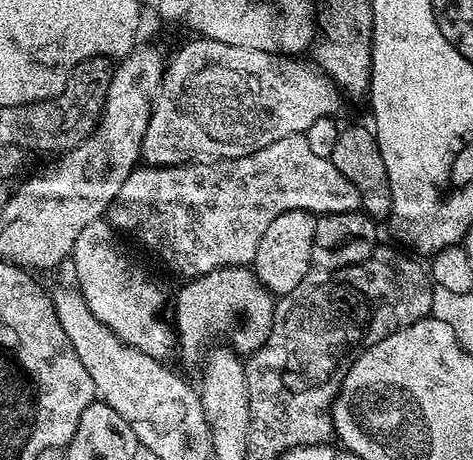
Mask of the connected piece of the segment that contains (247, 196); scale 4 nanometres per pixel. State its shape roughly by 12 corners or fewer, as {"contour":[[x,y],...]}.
{"contour":[[302,134],[140,164],[107,210],[181,279],[248,266],[282,212],[360,210]]}

